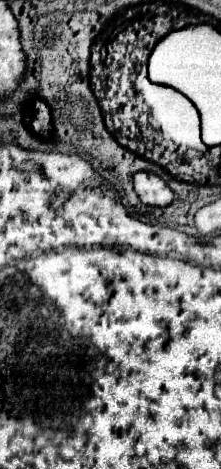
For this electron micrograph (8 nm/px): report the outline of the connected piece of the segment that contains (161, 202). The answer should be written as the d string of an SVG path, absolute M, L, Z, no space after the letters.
M136 173L134 191L140 197L140 201L150 207L166 207L174 199L172 189L154 173Z

